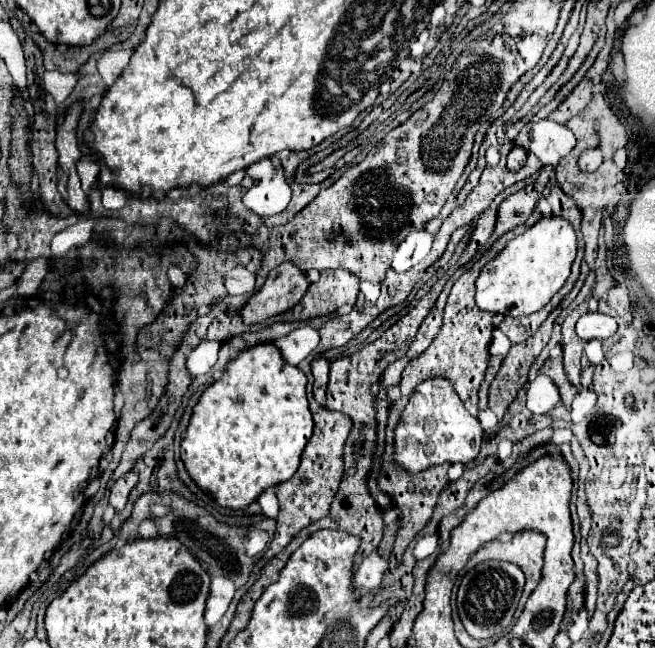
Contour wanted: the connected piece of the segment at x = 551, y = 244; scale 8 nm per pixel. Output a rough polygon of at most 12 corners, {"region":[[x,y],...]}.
{"region":[[542,218],[482,268],[476,306],[530,316],[564,286],[576,234]]}

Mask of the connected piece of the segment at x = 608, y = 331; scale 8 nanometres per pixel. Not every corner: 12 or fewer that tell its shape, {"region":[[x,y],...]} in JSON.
{"region":[[588,312],[576,322],[582,340],[610,338],[616,320],[602,312]]}

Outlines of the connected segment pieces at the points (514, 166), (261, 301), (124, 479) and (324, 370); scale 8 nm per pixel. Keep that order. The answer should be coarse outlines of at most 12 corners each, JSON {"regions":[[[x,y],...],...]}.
{"regions":[[[514,146],[508,154],[508,168],[518,172],[526,162],[526,150]],[[290,262],[268,274],[242,306],[262,324],[300,302],[308,282]],[[134,470],[122,474],[110,488],[110,506],[122,512],[138,482]],[[326,358],[312,360],[314,400],[324,406],[328,370]]]}

